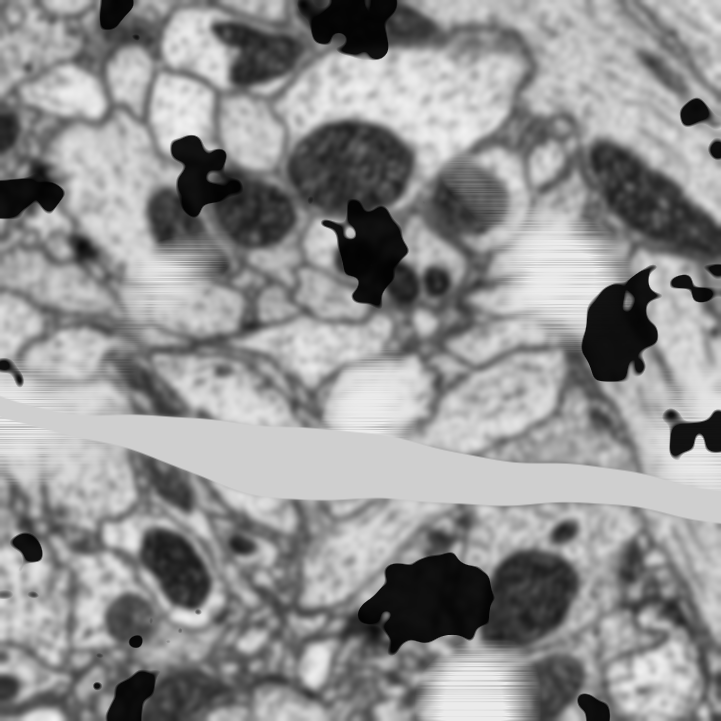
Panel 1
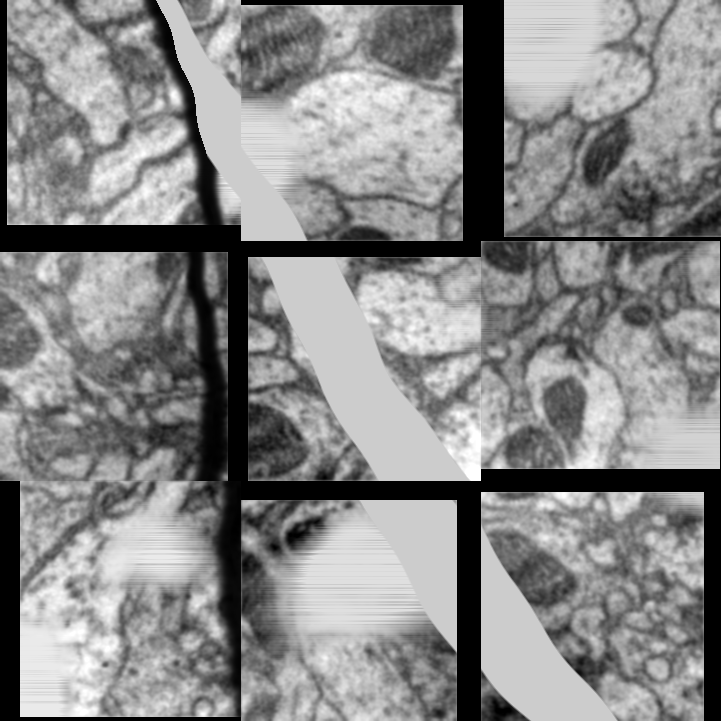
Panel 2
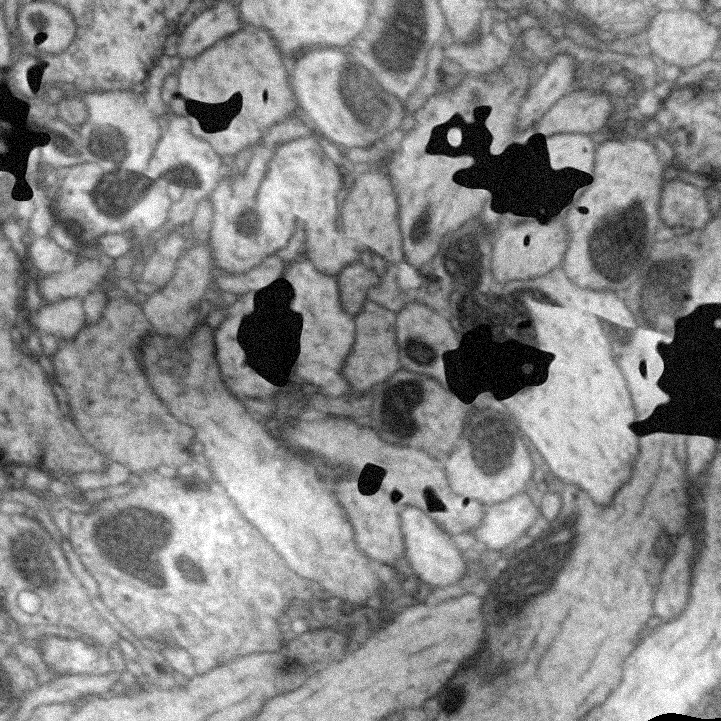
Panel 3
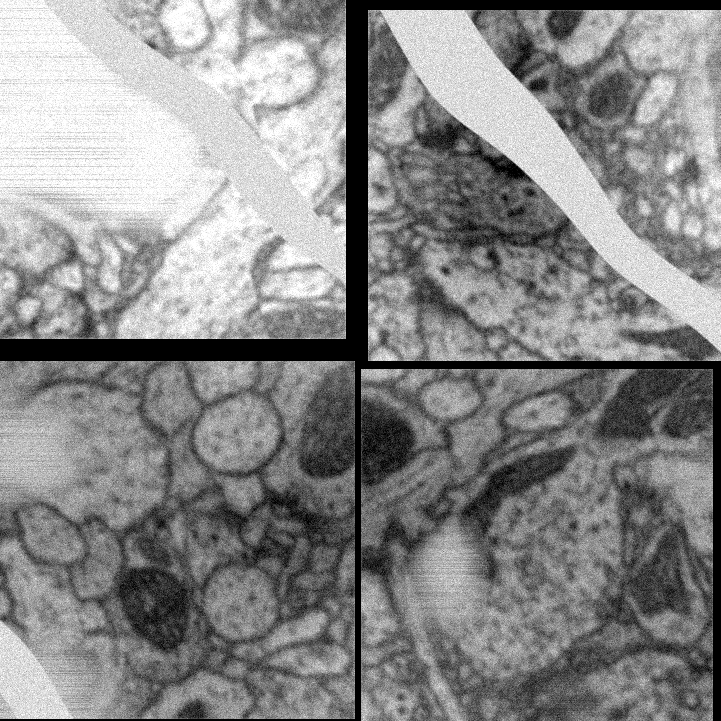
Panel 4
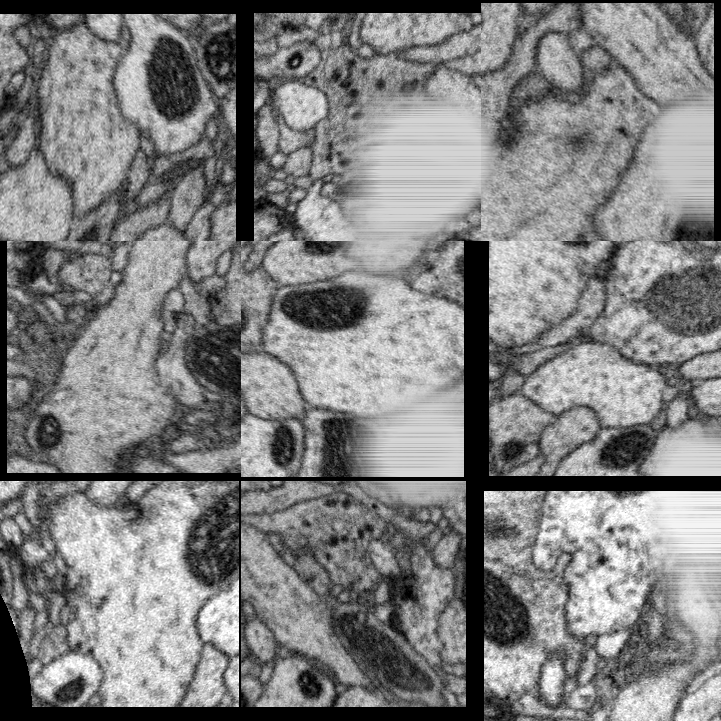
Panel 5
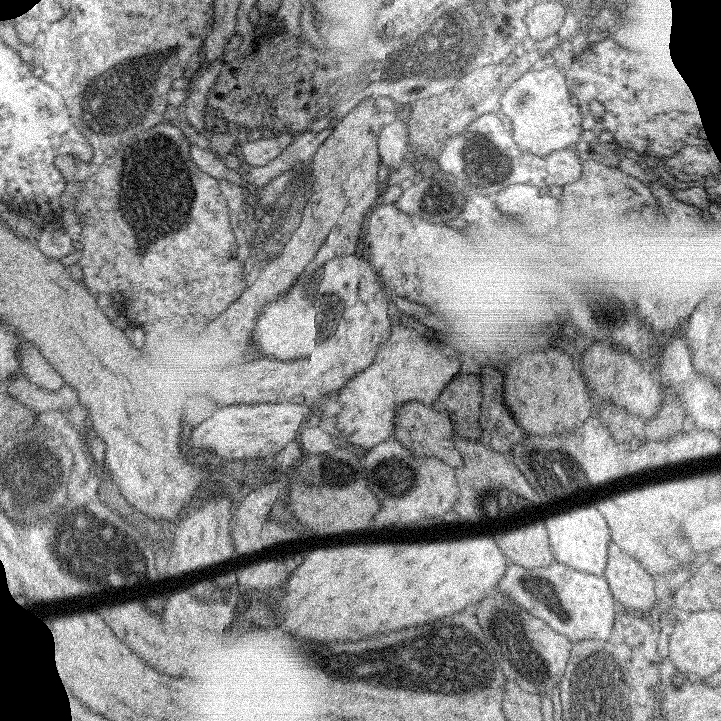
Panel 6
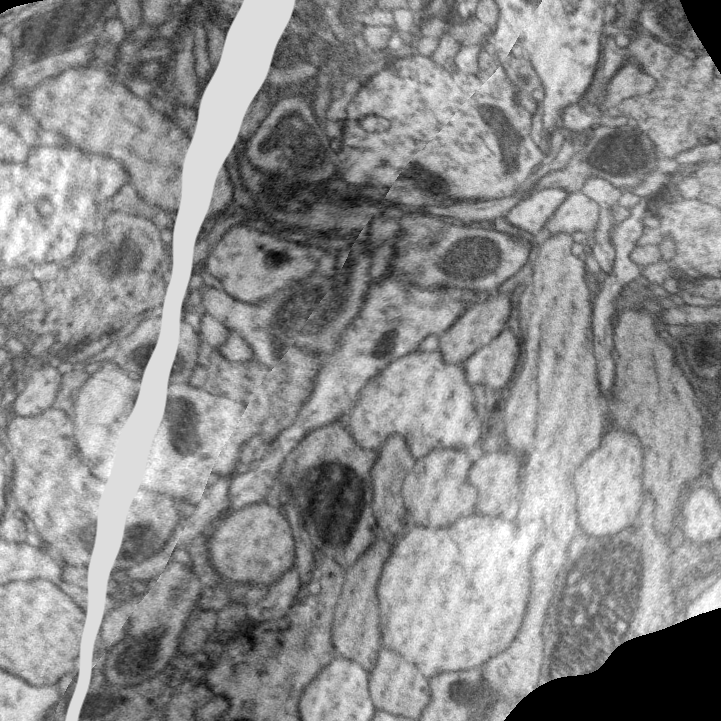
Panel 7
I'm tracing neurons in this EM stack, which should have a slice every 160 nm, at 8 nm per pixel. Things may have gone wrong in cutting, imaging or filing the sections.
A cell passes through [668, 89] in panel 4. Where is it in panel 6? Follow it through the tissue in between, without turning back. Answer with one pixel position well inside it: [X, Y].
[483, 155]

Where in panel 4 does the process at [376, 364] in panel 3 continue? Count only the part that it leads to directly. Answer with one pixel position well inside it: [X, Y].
[93, 581]

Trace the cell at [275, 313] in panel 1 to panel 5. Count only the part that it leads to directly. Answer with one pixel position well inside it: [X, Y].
[513, 425]

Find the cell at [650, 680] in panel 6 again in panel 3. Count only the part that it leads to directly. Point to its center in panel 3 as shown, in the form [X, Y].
[716, 131]

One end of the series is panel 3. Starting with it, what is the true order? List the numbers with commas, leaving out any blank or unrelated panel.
3, 1, 6, 5, 2, 7, 4

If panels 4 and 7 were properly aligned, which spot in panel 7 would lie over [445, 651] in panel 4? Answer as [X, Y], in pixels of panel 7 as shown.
[472, 62]

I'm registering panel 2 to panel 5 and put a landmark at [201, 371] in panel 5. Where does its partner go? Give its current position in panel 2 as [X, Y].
[35, 325]

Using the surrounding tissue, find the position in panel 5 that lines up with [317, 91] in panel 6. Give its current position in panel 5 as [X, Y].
[311, 555]

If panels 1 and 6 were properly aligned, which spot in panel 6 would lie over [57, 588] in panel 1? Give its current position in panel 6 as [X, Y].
[599, 103]

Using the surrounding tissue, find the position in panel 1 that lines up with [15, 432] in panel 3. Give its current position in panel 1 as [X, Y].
[396, 710]

